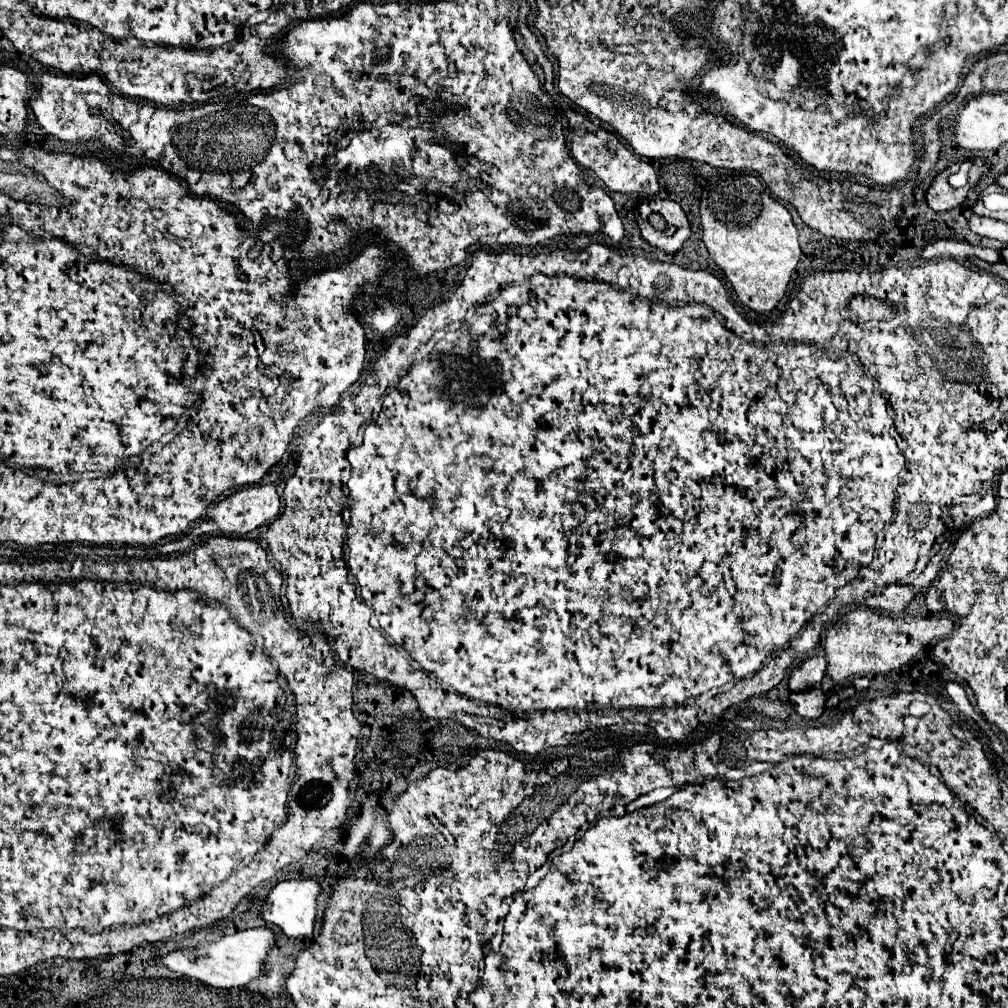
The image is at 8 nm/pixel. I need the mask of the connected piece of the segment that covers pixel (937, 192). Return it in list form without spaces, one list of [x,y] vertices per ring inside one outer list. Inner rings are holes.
[[[958,164],[946,168],[944,172],[940,172],[940,174],[932,180],[930,188],[926,190],[926,204],[928,204],[934,212],[944,212],[944,210],[952,210],[952,208],[960,206],[960,204],[964,202],[968,190],[980,180],[982,174],[988,172],[988,166],[976,164],[976,166],[974,166],[974,178],[970,178],[964,188],[952,188],[952,186],[948,184],[948,176],[950,176],[952,172],[956,172],[956,170],[958,170]]]

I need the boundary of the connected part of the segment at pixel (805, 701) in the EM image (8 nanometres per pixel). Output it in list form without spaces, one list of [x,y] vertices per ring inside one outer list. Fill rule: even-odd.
[[[810,688],[810,690],[804,690],[804,692],[792,692],[790,704],[804,718],[818,718],[824,712],[826,696],[820,688]]]

